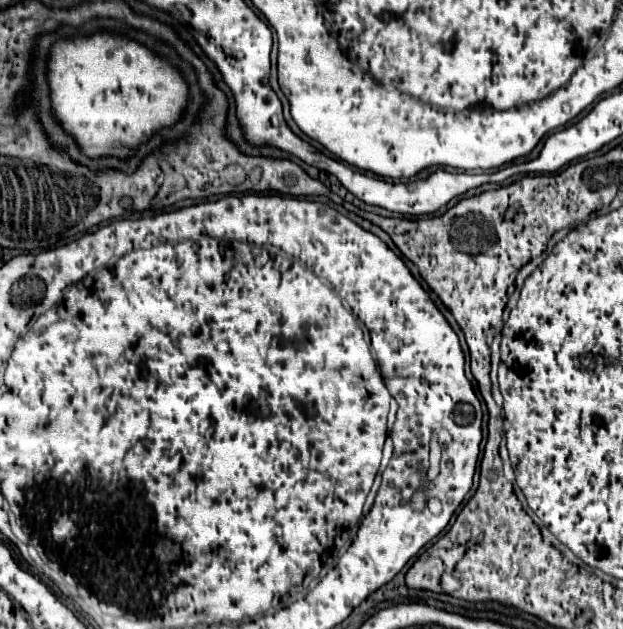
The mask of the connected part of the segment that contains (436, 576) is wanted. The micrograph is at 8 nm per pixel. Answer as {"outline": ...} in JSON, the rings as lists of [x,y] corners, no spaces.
{"outline":[[[424,555],[420,561],[416,561],[410,571],[406,573],[404,581],[408,589],[424,589],[432,593],[440,593],[440,559]]]}

